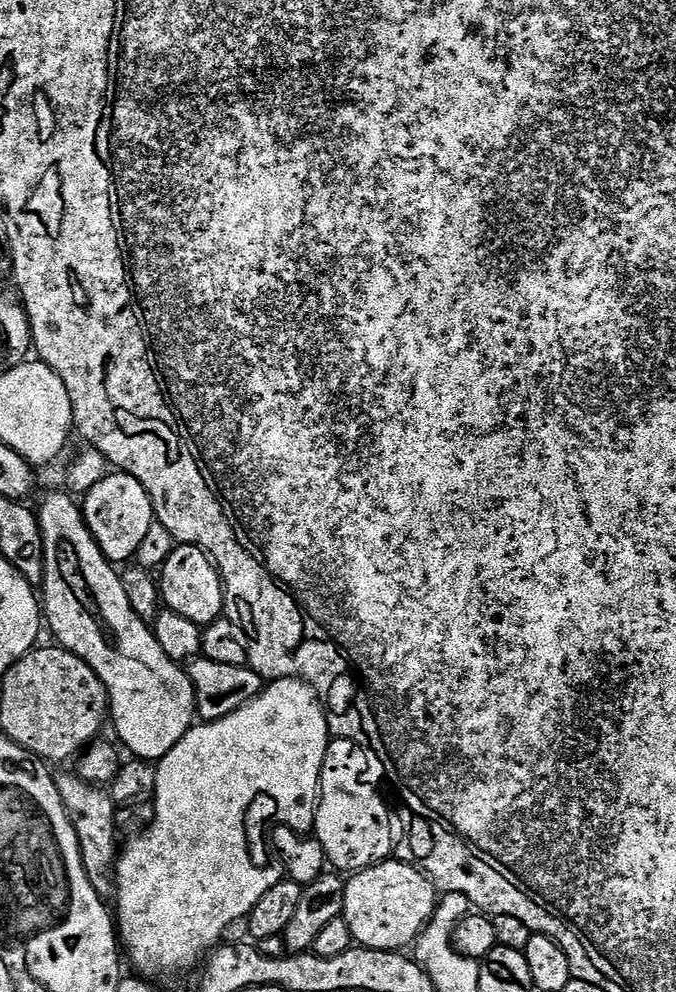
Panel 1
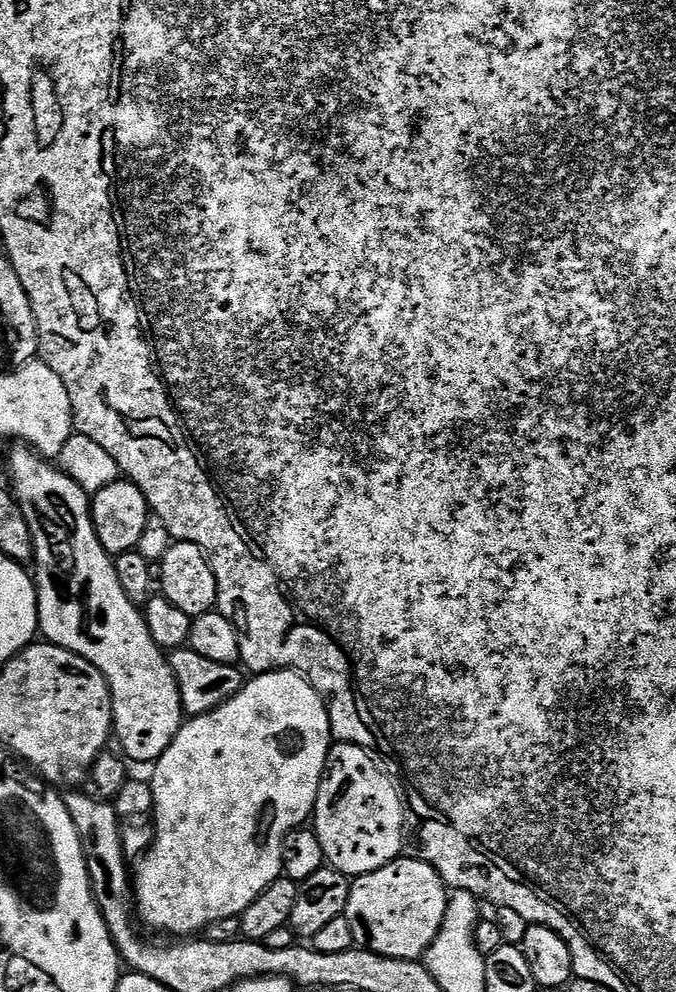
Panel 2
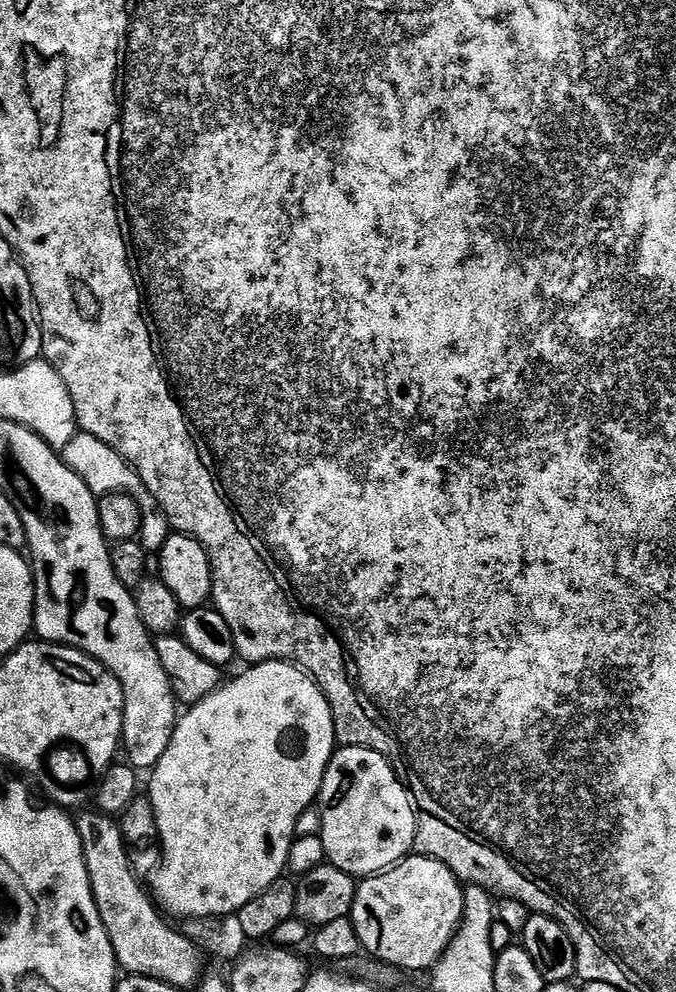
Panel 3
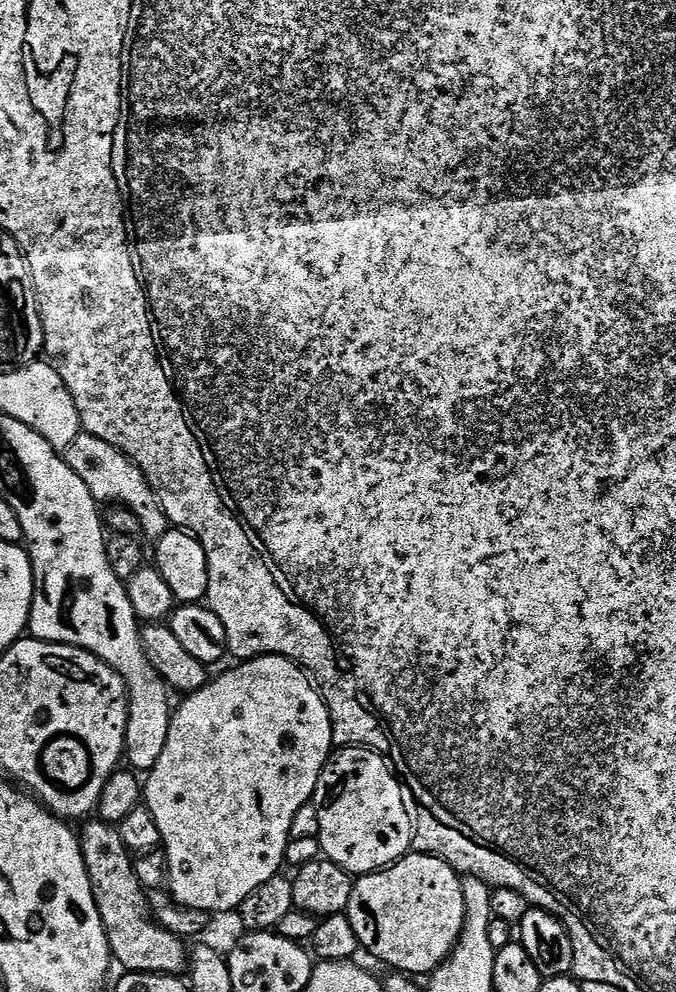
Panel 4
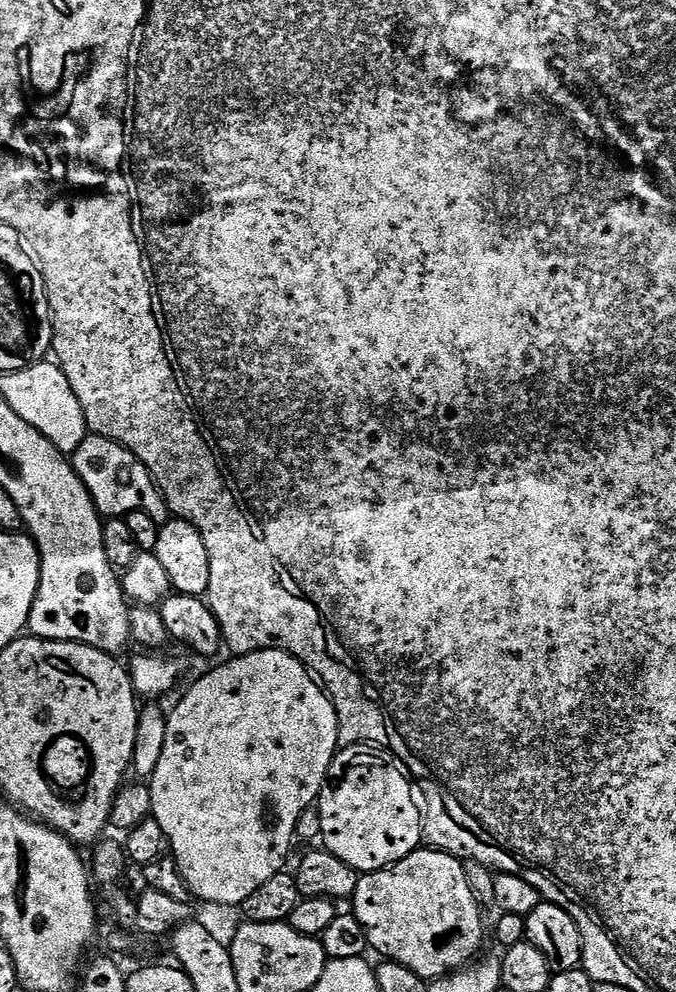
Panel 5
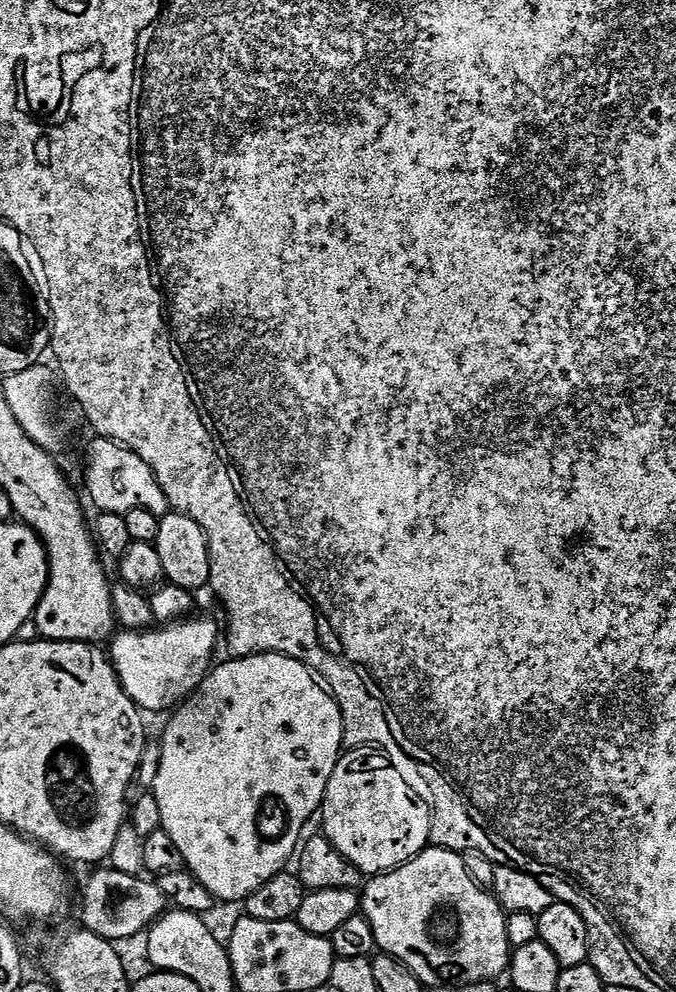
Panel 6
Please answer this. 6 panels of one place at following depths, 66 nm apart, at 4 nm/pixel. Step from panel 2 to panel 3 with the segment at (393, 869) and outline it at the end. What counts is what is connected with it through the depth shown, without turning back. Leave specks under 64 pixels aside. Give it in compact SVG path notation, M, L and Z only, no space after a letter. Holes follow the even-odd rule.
M415 854L405 856L399 864L393 864L383 872L363 877L356 885L356 897L350 917L361 949L381 964L390 964L408 974L420 972L423 968L431 969L460 927L464 891L461 881L456 879L456 875L445 864L429 856Z

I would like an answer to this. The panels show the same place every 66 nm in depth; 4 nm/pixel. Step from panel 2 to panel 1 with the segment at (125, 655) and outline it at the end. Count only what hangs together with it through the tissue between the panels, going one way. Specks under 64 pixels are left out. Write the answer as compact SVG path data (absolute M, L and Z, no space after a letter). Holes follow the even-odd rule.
M64 490L52 492L38 507L38 519L44 547L42 616L47 631L48 628L52 631L56 639L53 641L59 647L88 663L90 670L94 670L94 674L98 674L104 683L104 689L108 691L110 724L116 727L115 739L125 749L128 747L133 757L145 762L159 762L192 729L197 719L196 699L187 671L166 658L151 627L144 624L138 614L134 614L126 598L126 590L122 590L121 573L112 569L115 567L97 546L84 521L81 505Z

